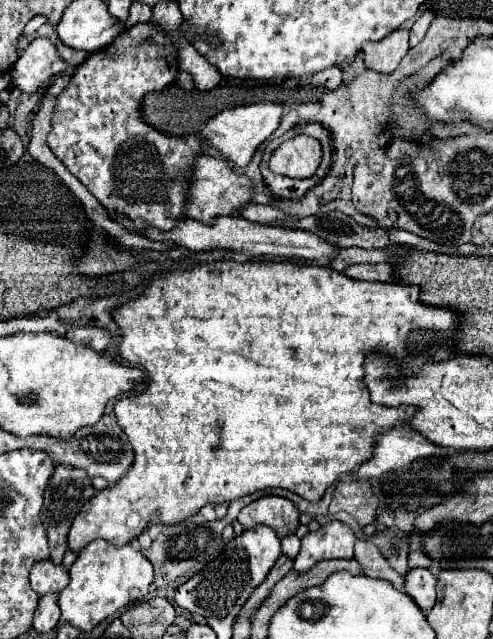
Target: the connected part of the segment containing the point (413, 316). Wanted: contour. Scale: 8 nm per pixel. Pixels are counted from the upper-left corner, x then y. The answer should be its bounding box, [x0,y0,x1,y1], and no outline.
[69,260,457,552]

